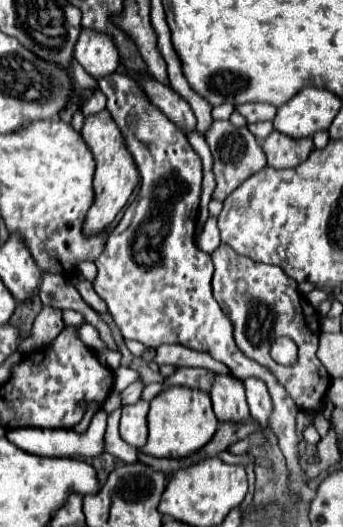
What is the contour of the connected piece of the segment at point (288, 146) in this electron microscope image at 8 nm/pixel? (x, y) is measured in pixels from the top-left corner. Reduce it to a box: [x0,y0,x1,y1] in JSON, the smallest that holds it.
[262,131,314,169]

